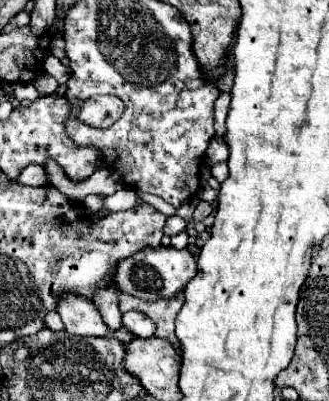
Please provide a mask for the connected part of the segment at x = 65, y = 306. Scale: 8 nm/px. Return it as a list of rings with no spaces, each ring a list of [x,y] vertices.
[[[60,293],[56,311],[62,317],[66,331],[70,335],[80,335],[80,337],[108,337],[112,335],[110,329],[102,323],[102,317],[94,309],[94,303],[86,299],[84,295],[78,293]]]

